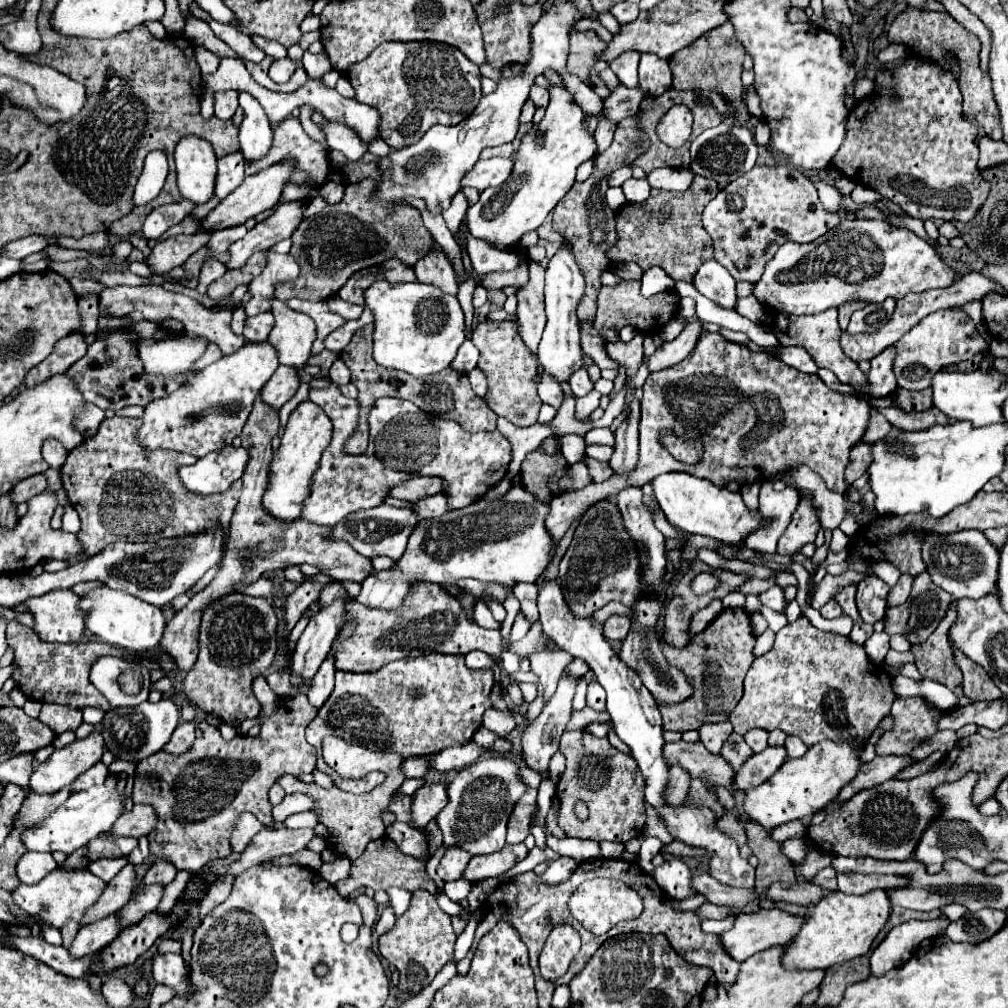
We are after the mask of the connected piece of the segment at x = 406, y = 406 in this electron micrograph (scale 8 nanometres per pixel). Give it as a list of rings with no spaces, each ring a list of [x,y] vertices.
[[[331,383],[330,386],[323,389],[311,389],[309,391],[309,399],[313,403],[317,403],[333,423],[333,433],[328,447],[321,455],[319,461],[319,471],[315,471],[315,475],[311,477],[311,485],[309,485],[309,495],[303,501],[303,519],[315,525],[329,525],[333,527],[337,521],[341,521],[347,513],[357,511],[357,509],[367,509],[367,507],[377,507],[387,499],[387,491],[415,475],[437,475],[445,481],[447,489],[443,493],[447,493],[449,501],[451,501],[451,509],[461,509],[467,507],[471,503],[475,503],[477,499],[483,497],[483,493],[487,493],[487,489],[491,485],[497,485],[505,473],[507,467],[511,463],[511,447],[507,443],[507,439],[499,433],[499,431],[481,431],[481,433],[467,433],[459,423],[455,421],[443,421],[443,419],[431,419],[427,413],[423,413],[417,405],[413,405],[411,401],[403,401],[403,399],[391,399],[391,397],[383,397],[375,403],[375,407],[369,413],[369,427],[371,427],[371,437],[369,437],[369,447],[363,455],[347,454],[345,443],[351,437],[351,433],[355,433],[357,429],[357,419],[359,419],[359,405],[357,399],[347,399],[339,393],[339,386]]]

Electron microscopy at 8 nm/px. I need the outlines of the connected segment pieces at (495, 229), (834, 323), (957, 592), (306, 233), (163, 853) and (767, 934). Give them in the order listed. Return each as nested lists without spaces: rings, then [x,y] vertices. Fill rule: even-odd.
[[[549,89],[551,101],[541,123],[537,123],[525,137],[515,153],[515,167],[511,177],[495,189],[485,189],[479,201],[467,209],[467,225],[475,239],[487,245],[511,247],[521,241],[527,231],[543,225],[549,211],[555,209],[559,199],[575,183],[575,169],[595,155],[593,135],[583,129],[585,113],[575,105],[567,89]]]
[[[827,309],[827,311],[817,313],[817,315],[799,315],[799,317],[797,315],[791,317],[791,315],[777,313],[775,315],[775,325],[771,325],[771,331],[777,335],[777,341],[781,345],[785,345],[785,347],[789,347],[789,345],[805,347],[805,351],[813,357],[813,361],[817,363],[817,367],[825,367],[825,369],[833,371],[841,383],[849,383],[855,389],[867,389],[869,387],[867,375],[841,349],[839,339],[841,339],[843,331],[839,327],[837,315],[839,315],[837,309]]]
[[[969,529],[951,533],[949,537],[927,535],[923,543],[923,559],[927,561],[927,573],[935,585],[943,587],[953,599],[979,599],[989,591],[995,591],[995,577],[999,567],[999,551],[987,541],[981,531]]]
[[[373,179],[347,185],[345,197],[339,203],[327,205],[319,215],[301,221],[297,231],[291,235],[291,255],[299,261],[301,273],[293,283],[285,283],[275,289],[277,299],[285,301],[299,297],[323,301],[335,295],[355,269],[377,265],[387,257],[399,257],[413,265],[431,247],[433,237],[423,227],[419,213],[413,209],[387,209],[387,205],[375,205],[375,201],[369,199],[371,189],[375,189]],[[411,225],[415,225],[415,229],[411,229]]]
[[[307,697],[281,699],[277,703],[275,715],[263,719],[261,733],[255,739],[251,739],[249,735],[237,735],[231,741],[223,741],[219,729],[203,721],[199,725],[203,735],[195,741],[195,745],[187,753],[175,757],[165,751],[157,751],[155,755],[139,761],[135,769],[133,803],[149,803],[155,807],[159,815],[159,825],[155,829],[155,835],[149,837],[151,843],[149,863],[153,863],[157,857],[163,857],[169,859],[177,869],[189,869],[191,873],[197,873],[203,869],[205,863],[221,855],[233,853],[231,833],[235,827],[235,819],[239,819],[243,811],[251,811],[265,825],[275,825],[275,819],[271,817],[273,805],[269,805],[269,795],[267,795],[275,779],[283,773],[303,775],[303,773],[313,773],[315,769],[317,751],[313,745],[305,741],[305,727],[315,717],[315,713],[317,709],[309,703]]]
[[[761,907],[761,909],[753,911],[753,913],[737,915],[733,929],[727,931],[727,933],[721,933],[721,941],[723,941],[727,953],[733,959],[745,961],[747,957],[751,957],[751,955],[755,955],[759,951],[765,951],[765,949],[769,949],[773,945],[787,945],[787,943],[791,943],[799,935],[805,919],[807,917],[791,915],[791,913],[787,913],[787,911],[779,909],[779,907],[771,907],[771,909],[763,909]]]

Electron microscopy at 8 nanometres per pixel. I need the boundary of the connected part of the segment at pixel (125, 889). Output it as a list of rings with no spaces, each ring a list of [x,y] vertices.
[[[125,865],[115,877],[113,881],[107,883],[107,889],[99,901],[99,905],[95,905],[95,913],[91,913],[91,923],[107,917],[109,913],[115,913],[119,909],[123,909],[123,905],[127,905],[127,901],[131,899],[133,887],[135,887],[135,865]]]

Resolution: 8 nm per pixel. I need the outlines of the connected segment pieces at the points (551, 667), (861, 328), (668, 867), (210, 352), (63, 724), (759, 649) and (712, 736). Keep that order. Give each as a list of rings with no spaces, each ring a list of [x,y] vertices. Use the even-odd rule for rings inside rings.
[[[541,651],[541,653],[531,653],[529,661],[531,661],[531,671],[541,679],[543,701],[549,701],[557,689],[557,681],[561,679],[563,671],[573,661],[573,657],[565,651],[559,653]]]
[[[891,297],[885,299],[883,303],[871,303],[865,309],[859,309],[851,315],[847,331],[853,335],[855,333],[875,333],[891,319],[893,311],[895,311],[895,299]]]
[[[667,857],[661,867],[653,871],[657,885],[671,898],[689,899],[695,897],[695,889],[691,883],[689,867],[675,857]]]
[[[211,343],[209,345],[209,349],[207,349],[207,353],[205,353],[205,357],[201,357],[199,361],[197,361],[197,371],[201,371],[201,369],[205,369],[207,365],[211,365],[213,361],[217,361],[221,357],[221,353],[219,353],[219,347],[215,345],[215,343]]]
[[[43,703],[43,709],[39,713],[39,721],[49,725],[55,733],[63,733],[69,729],[77,729],[83,721],[81,711],[73,709],[69,705],[57,705],[57,703]]]
[[[767,629],[765,633],[761,633],[761,635],[757,637],[757,645],[755,645],[755,657],[759,657],[759,655],[767,653],[767,651],[773,647],[773,643],[775,643],[775,633],[773,633],[771,629]]]
[[[723,721],[723,723],[715,723],[715,725],[703,725],[703,727],[699,729],[699,741],[701,741],[711,753],[717,755],[731,733],[733,733],[731,721]]]

